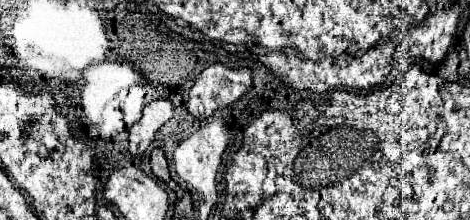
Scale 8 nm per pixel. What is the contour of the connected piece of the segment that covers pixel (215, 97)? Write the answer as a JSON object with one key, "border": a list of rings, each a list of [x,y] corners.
{"border":[[[223,64],[205,68],[187,94],[187,110],[193,118],[209,118],[217,110],[229,108],[251,88],[251,70],[231,70]]]}

